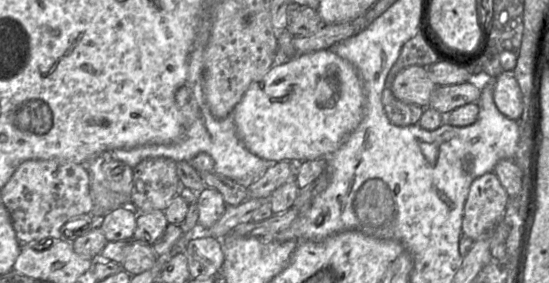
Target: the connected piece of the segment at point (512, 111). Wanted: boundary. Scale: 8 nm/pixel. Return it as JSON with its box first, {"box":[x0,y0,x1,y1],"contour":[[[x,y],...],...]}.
{"box":[493,71,522,120],"contour":[[[513,71],[502,72],[495,78],[493,99],[498,110],[507,118],[518,120],[522,116],[522,93]]]}

